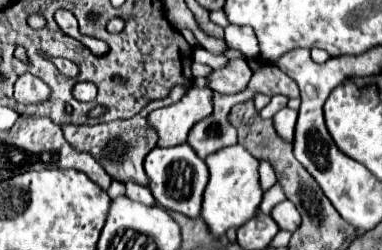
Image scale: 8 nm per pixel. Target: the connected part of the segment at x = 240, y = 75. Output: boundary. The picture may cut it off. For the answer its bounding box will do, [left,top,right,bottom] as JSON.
[209,58,251,94]

